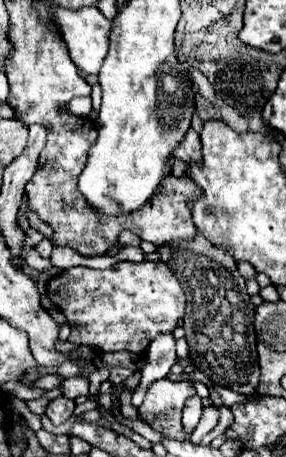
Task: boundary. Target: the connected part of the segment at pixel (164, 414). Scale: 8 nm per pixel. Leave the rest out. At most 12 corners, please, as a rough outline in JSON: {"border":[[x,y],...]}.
{"border":[[151,382],[139,418],[185,440],[181,410],[189,382]]}

